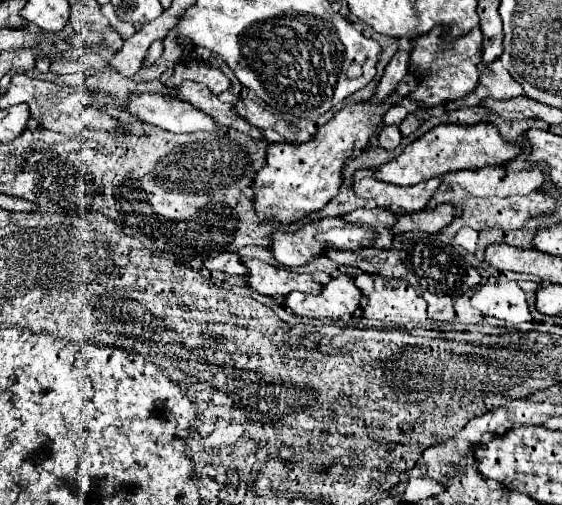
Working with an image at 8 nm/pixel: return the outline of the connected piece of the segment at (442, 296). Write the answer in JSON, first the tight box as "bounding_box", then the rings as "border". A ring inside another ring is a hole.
{"bounding_box":[327,233,481,321],"border":[[[401,233],[395,235],[395,247],[393,249],[359,249],[359,255],[355,251],[327,251],[327,257],[335,263],[353,265],[369,275],[381,275],[381,277],[395,277],[411,281],[415,291],[429,303],[427,315],[433,321],[453,321],[453,301],[455,297],[467,293],[469,289],[477,287],[481,283],[479,271],[469,265],[455,247],[445,245],[439,235],[431,233]]]}

